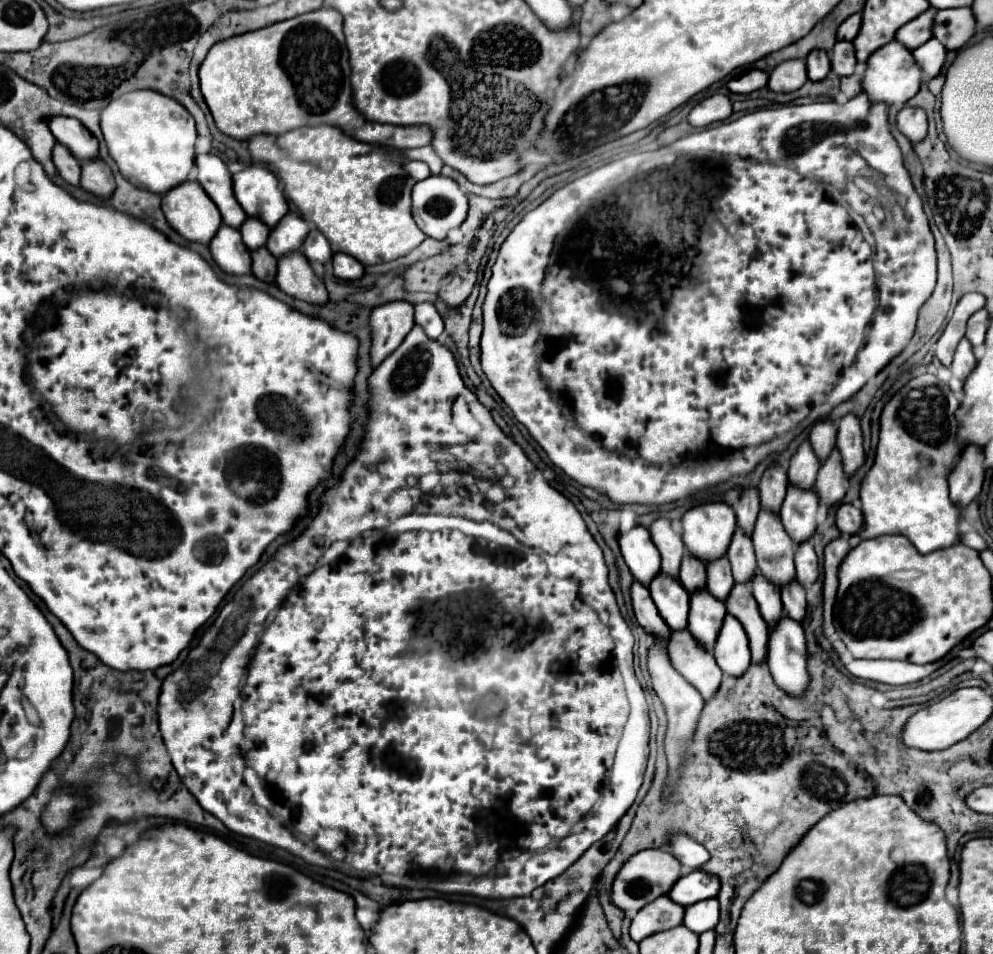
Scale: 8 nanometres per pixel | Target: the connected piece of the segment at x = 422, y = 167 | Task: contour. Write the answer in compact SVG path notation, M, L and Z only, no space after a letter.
M411 161L411 163L407 163L407 173L409 173L413 179L417 179L417 181L431 175L429 167L427 167L425 163L421 163L421 161Z

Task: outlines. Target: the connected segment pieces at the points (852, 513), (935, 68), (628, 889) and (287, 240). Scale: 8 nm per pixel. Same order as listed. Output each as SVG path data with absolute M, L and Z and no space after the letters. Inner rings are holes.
M841 505L837 509L837 527L843 533L843 537L851 537L857 535L863 529L863 513L859 507L855 505Z
M929 39L927 43L923 43L913 51L913 57L915 57L915 63L921 67L923 75L927 79L933 79L941 71L941 65L945 61L945 49L937 39Z
M667 847L645 849L641 853L635 853L633 857L629 857L629 861L621 867L621 871L619 871L619 875L615 877L615 883L613 883L611 901L617 907L621 907L623 911L637 913L647 903L655 901L661 895L667 895L679 877L681 877L681 863Z
M289 213L285 219L281 219L279 227L275 227L269 235L269 253L277 259L281 259L287 253L295 253L301 249L305 237L309 233L309 223L301 219L295 213Z

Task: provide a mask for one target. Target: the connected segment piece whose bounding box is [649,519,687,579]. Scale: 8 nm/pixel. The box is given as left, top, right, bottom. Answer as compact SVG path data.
M667 519L653 521L653 525L649 527L649 533L661 553L661 571L665 575L669 575L671 579L679 579L679 567L687 553L681 537L673 531L673 527Z

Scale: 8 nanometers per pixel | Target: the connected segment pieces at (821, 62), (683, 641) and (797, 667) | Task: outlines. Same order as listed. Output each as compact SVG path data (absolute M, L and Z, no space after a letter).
M823 49L811 51L811 53L807 55L805 63L807 63L807 75L809 75L811 81L825 79L827 73L831 71L831 67L829 67L829 55L827 55L827 51L823 51Z
M681 631L681 635L673 635L673 643L669 645L669 659L673 667L691 683L705 701L715 697L717 687L721 685L721 669L717 667L713 653L701 651L693 639L689 639L689 631Z
M785 617L769 633L767 665L781 691L793 699L805 697L811 677L807 671L807 639L801 623Z

